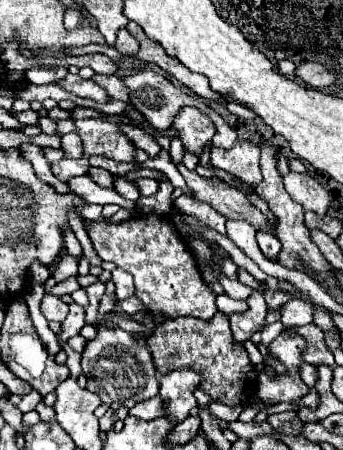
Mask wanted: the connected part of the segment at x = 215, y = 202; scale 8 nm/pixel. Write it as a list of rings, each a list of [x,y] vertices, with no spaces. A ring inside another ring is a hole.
[[[184,164],[178,166],[180,174],[184,176],[186,184],[190,190],[194,190],[196,200],[210,204],[216,212],[220,212],[226,220],[246,220],[250,222],[256,230],[268,230],[270,234],[276,234],[276,224],[270,222],[256,206],[248,202],[244,192],[236,190],[234,186],[222,184],[222,186],[212,186],[208,184],[206,178],[198,176],[196,172],[190,172]]]

